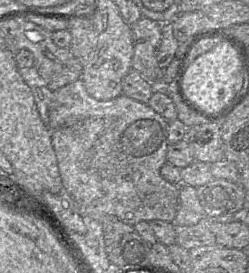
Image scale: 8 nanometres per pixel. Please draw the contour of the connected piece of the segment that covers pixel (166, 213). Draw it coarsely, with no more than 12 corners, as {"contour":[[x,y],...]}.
{"contour":[[81,79],[53,91],[49,129],[90,118],[103,196],[84,218],[173,222],[179,186],[160,174],[168,122]]}

